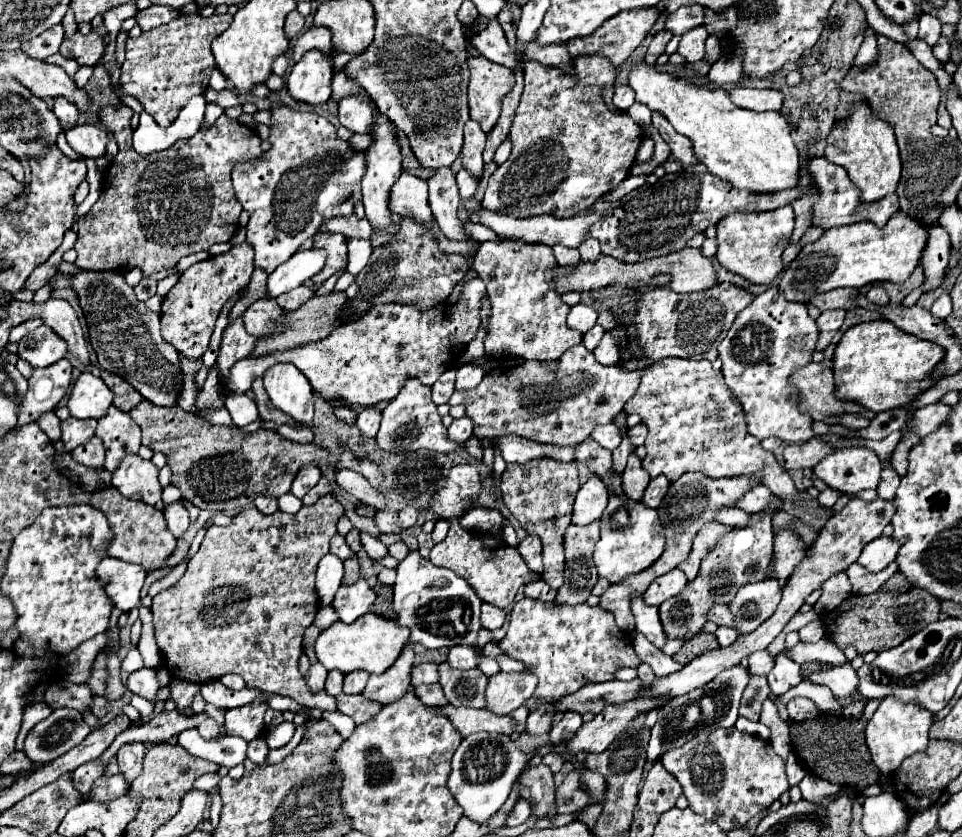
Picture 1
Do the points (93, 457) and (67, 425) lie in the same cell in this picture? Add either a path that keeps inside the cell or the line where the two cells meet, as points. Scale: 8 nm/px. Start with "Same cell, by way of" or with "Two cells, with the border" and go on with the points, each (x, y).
Two cells, with the border (71, 453), (75, 448), (77, 448), (77, 446), (80, 446), (82, 443), (88, 442), (89, 438), (92, 438), (95, 435)

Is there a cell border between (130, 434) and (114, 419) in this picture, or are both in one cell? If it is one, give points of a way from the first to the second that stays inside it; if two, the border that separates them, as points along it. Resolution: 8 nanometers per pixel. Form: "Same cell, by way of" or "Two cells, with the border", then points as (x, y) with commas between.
Same cell, by way of (121, 429)

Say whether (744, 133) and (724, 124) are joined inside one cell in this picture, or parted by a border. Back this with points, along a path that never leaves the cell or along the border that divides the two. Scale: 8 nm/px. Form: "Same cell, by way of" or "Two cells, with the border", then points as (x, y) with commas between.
Same cell, by way of (735, 122)

